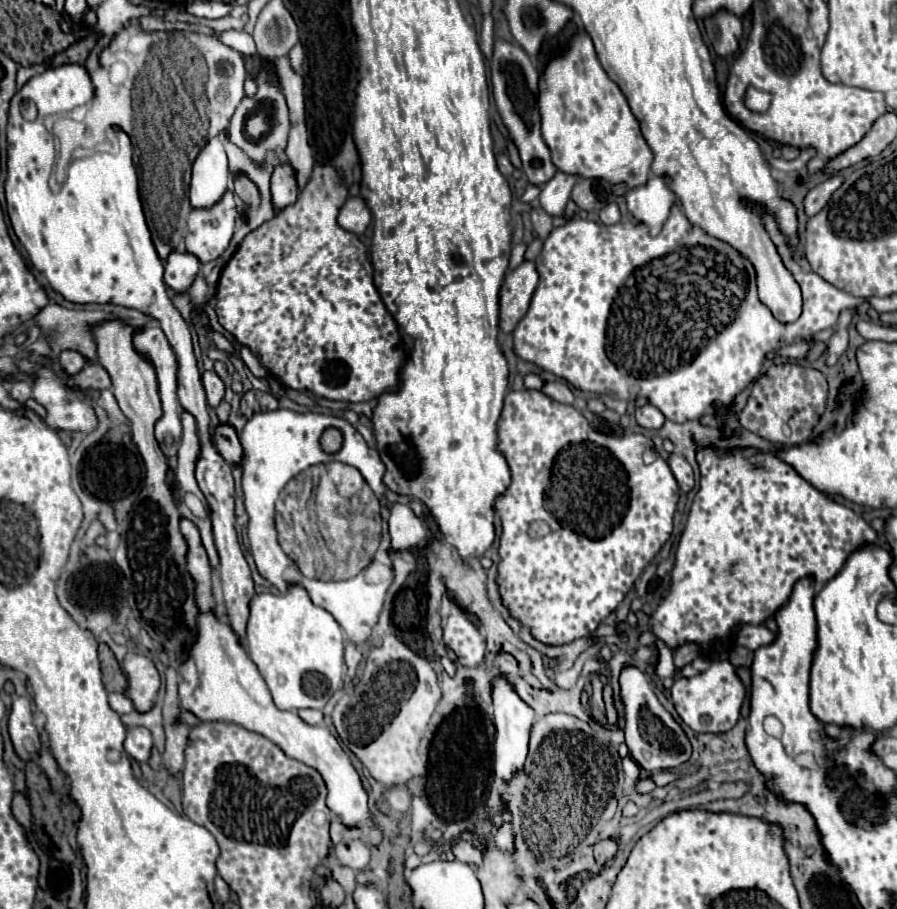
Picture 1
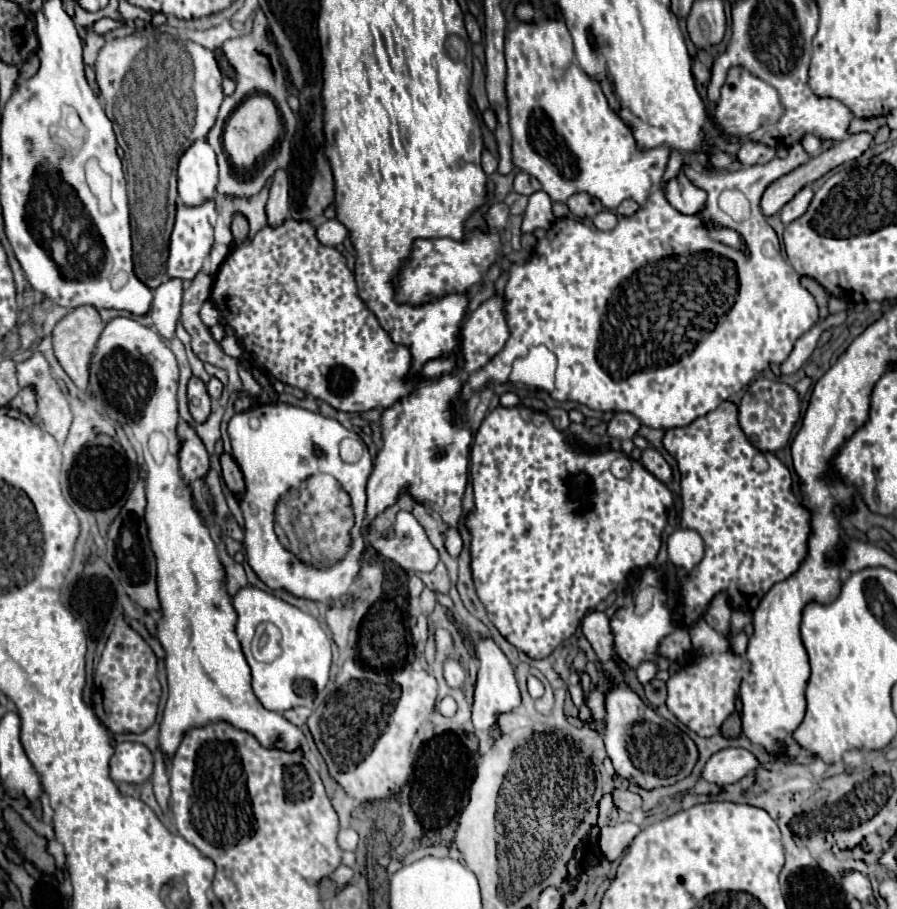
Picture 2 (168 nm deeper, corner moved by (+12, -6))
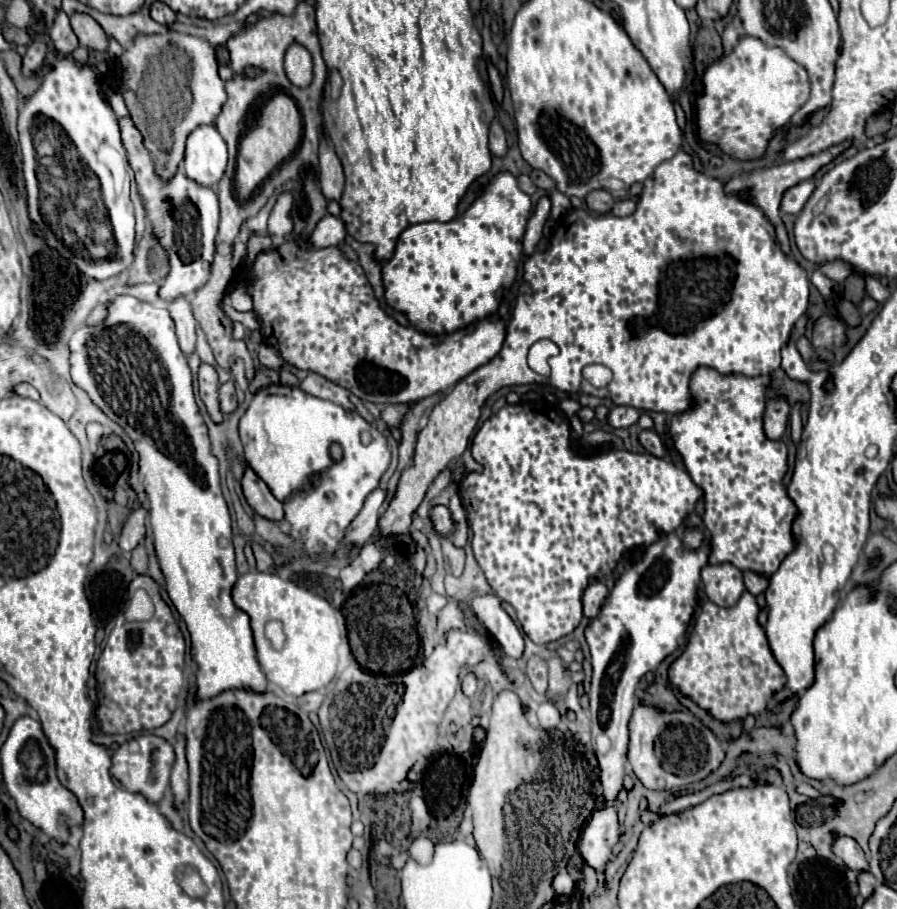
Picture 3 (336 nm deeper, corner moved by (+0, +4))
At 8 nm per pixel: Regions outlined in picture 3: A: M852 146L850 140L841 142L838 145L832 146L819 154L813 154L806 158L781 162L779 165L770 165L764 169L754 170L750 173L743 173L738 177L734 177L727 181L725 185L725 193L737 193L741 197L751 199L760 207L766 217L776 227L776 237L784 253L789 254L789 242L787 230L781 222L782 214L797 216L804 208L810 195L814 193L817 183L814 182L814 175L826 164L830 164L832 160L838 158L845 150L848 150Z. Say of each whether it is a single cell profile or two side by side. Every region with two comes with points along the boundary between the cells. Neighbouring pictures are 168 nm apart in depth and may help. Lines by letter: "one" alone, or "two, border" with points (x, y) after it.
A: two, border (812, 179), (803, 179), (792, 185), (783, 194), (779, 205), (782, 213)

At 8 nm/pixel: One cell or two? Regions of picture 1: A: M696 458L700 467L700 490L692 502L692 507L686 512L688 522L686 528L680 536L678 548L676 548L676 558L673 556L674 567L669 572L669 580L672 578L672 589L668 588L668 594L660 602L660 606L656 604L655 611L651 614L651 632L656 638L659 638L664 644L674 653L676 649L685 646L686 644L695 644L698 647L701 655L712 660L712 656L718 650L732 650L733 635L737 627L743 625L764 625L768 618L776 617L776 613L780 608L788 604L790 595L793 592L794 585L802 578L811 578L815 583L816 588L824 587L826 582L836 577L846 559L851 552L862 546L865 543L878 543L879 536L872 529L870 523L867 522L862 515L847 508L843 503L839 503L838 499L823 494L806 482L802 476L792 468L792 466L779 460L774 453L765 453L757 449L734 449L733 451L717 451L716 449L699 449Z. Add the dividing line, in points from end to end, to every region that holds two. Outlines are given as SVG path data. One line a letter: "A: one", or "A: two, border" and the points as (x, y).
A: one

